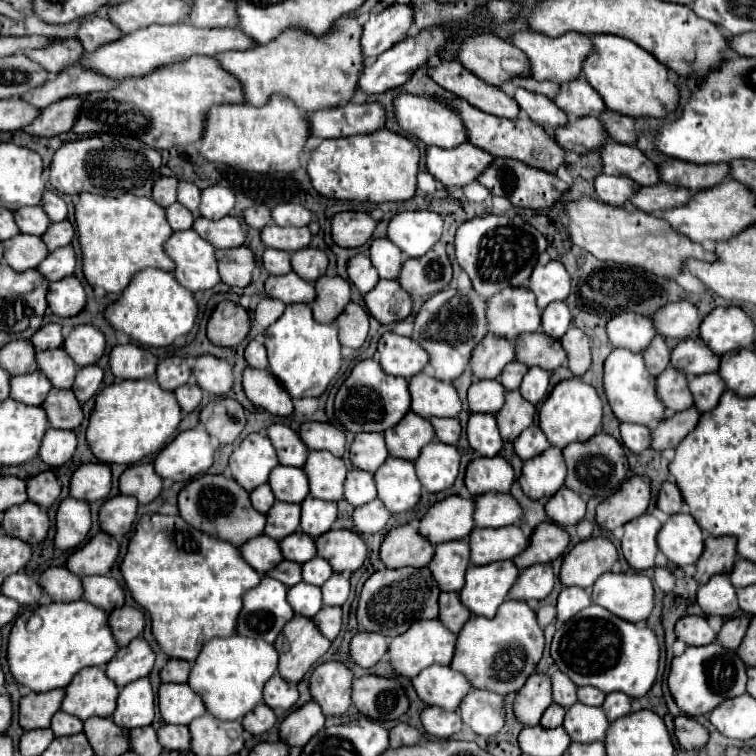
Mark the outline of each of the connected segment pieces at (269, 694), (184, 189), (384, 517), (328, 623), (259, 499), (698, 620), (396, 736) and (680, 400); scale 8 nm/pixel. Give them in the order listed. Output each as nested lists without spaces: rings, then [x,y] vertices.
[[[275,673],[267,683],[265,683],[265,689],[263,689],[263,701],[275,709],[275,707],[281,707],[281,709],[291,709],[297,701],[299,693],[297,693],[297,687],[287,683],[285,679],[281,679],[279,673]]]
[[[181,181],[181,183],[179,183],[179,187],[177,187],[177,201],[179,201],[181,205],[185,205],[193,215],[197,215],[199,195],[201,195],[201,191],[197,189],[197,185],[195,185],[195,183]]]
[[[373,499],[353,511],[353,523],[359,533],[381,531],[387,525],[389,517],[391,515],[385,511],[385,505],[381,505],[381,501],[377,501],[377,499]]]
[[[323,607],[315,617],[313,623],[317,625],[317,629],[321,631],[321,635],[329,637],[329,641],[333,641],[339,631],[341,631],[341,607]]]
[[[267,483],[265,485],[259,485],[257,489],[253,489],[251,495],[249,495],[249,499],[251,499],[253,509],[257,509],[259,513],[267,513],[271,509],[271,505],[275,503],[275,497],[269,491],[269,485]]]
[[[685,615],[675,625],[675,635],[685,645],[709,645],[715,641],[717,633],[709,627],[705,617],[697,615]]]
[[[399,723],[389,731],[389,745],[401,747],[401,745],[415,745],[419,741],[419,731],[407,723]]]
[[[667,367],[663,373],[657,375],[655,385],[657,385],[657,397],[669,411],[677,413],[693,407],[693,395],[689,393],[687,377],[677,369]]]

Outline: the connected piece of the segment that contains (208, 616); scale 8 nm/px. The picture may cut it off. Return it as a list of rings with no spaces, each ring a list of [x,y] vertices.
[[[159,513],[139,519],[119,569],[133,599],[151,617],[151,631],[159,649],[189,663],[209,639],[233,635],[241,595],[261,581],[261,575],[251,569],[237,547],[191,529],[181,517]]]

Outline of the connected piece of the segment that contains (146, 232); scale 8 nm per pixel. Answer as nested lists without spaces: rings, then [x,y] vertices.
[[[81,193],[79,203],[75,205],[75,223],[77,223],[79,245],[81,245],[83,275],[91,287],[101,287],[107,293],[119,295],[129,285],[131,275],[135,275],[141,269],[147,267],[157,267],[163,271],[175,269],[173,261],[163,251],[163,243],[171,237],[173,229],[169,229],[169,223],[165,221],[165,209],[149,197],[137,197],[133,193],[121,197],[101,197],[91,193]]]

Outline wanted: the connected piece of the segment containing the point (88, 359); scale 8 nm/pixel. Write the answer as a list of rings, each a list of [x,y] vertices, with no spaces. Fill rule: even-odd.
[[[79,325],[69,333],[61,349],[75,361],[77,369],[81,369],[87,365],[95,365],[97,359],[103,355],[105,337],[99,329],[91,325]]]

